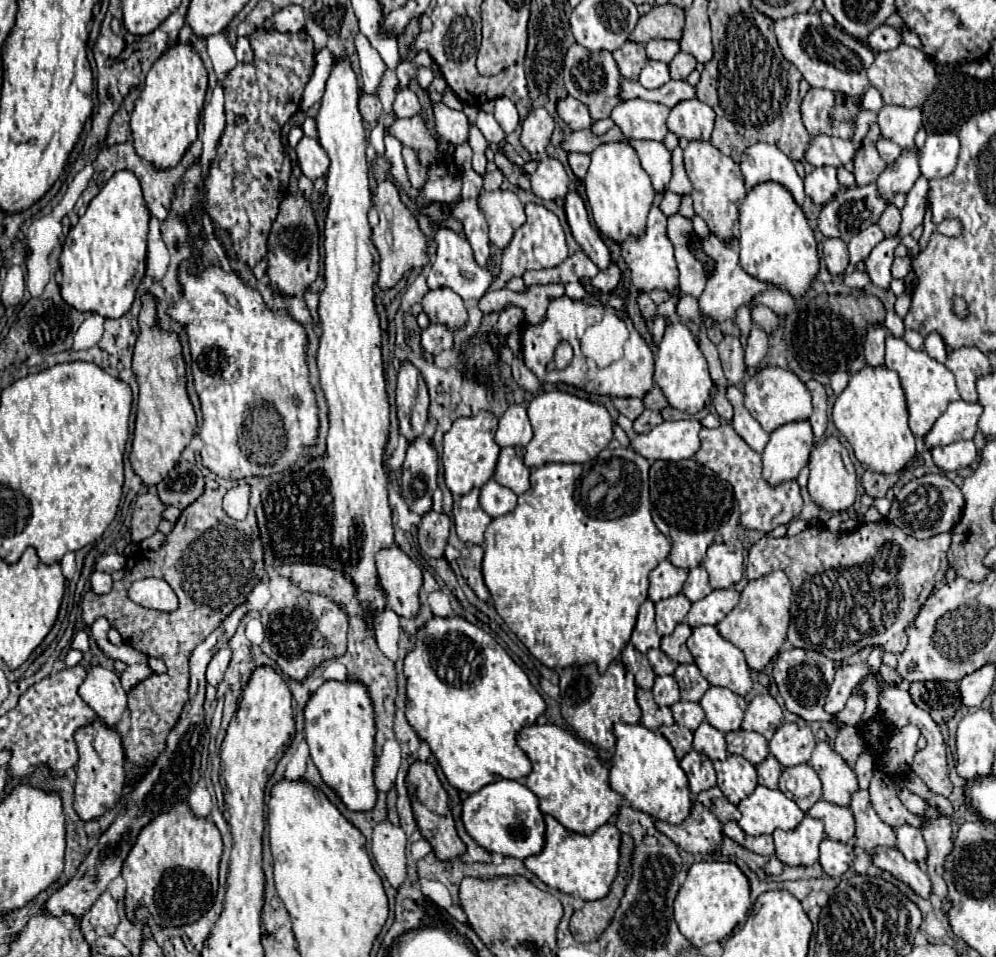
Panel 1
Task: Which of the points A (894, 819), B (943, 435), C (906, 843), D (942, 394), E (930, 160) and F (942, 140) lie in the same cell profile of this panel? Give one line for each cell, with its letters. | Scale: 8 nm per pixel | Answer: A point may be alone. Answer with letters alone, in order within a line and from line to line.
A
B
C
D
E F

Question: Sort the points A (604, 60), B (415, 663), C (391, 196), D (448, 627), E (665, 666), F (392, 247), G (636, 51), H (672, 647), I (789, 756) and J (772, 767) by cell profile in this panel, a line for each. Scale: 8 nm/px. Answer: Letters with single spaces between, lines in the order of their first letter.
A
B D
C F
E
G
H
I
J

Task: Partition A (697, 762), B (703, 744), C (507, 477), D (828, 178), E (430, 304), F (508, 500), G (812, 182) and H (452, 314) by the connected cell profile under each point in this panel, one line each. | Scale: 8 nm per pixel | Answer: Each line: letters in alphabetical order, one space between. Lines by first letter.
A
B
C
D G
E H
F

